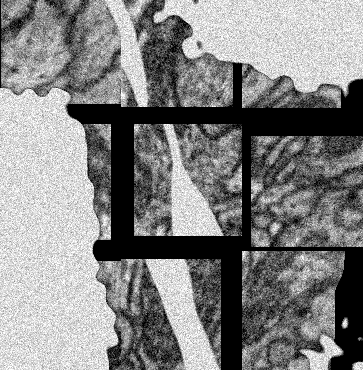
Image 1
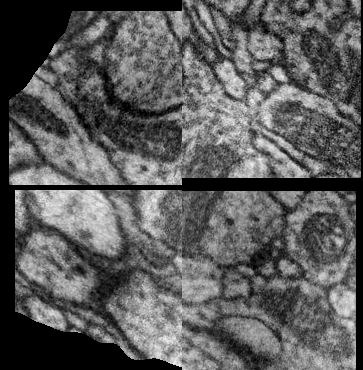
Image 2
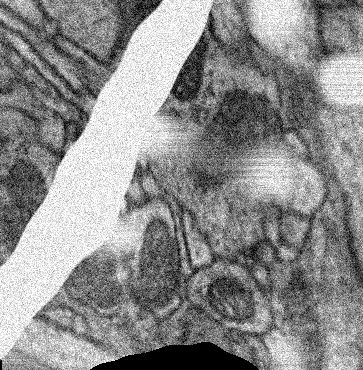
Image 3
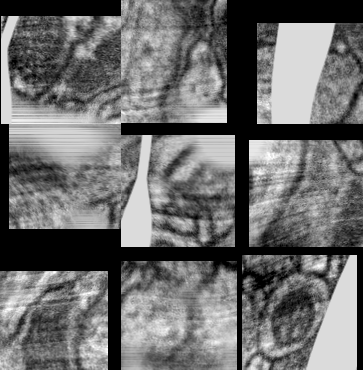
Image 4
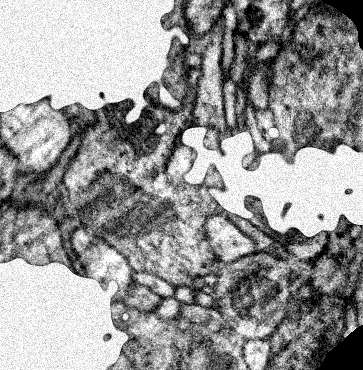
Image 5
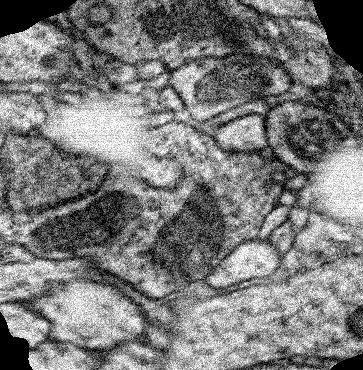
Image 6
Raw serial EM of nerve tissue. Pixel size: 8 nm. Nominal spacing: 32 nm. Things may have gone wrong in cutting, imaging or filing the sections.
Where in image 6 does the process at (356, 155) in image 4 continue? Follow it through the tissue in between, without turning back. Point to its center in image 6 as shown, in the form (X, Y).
(282, 237)

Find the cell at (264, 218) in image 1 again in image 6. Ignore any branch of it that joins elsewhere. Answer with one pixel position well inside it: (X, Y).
(168, 97)

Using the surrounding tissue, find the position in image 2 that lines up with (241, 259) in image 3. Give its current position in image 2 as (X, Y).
(275, 241)

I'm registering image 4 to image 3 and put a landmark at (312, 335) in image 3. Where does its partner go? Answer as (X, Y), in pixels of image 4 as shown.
(341, 228)

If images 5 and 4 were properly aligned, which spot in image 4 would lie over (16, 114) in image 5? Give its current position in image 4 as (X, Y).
(227, 281)

